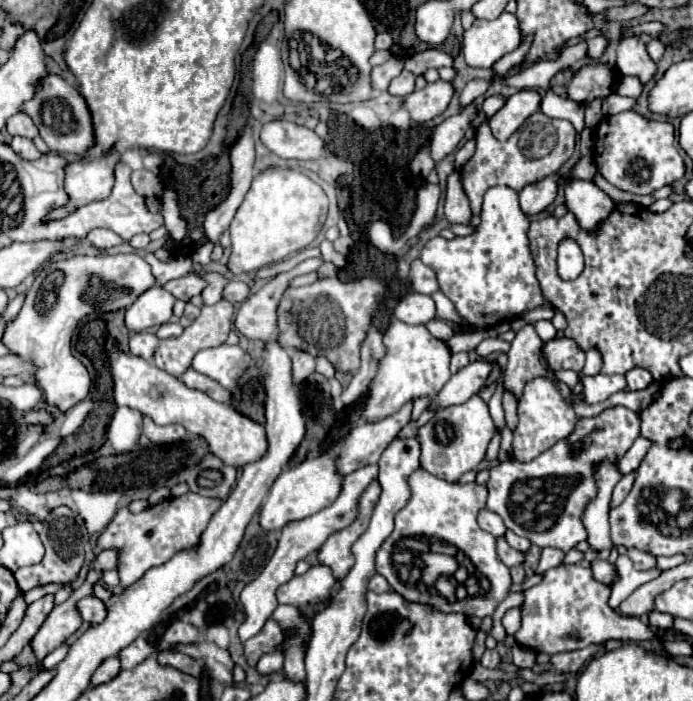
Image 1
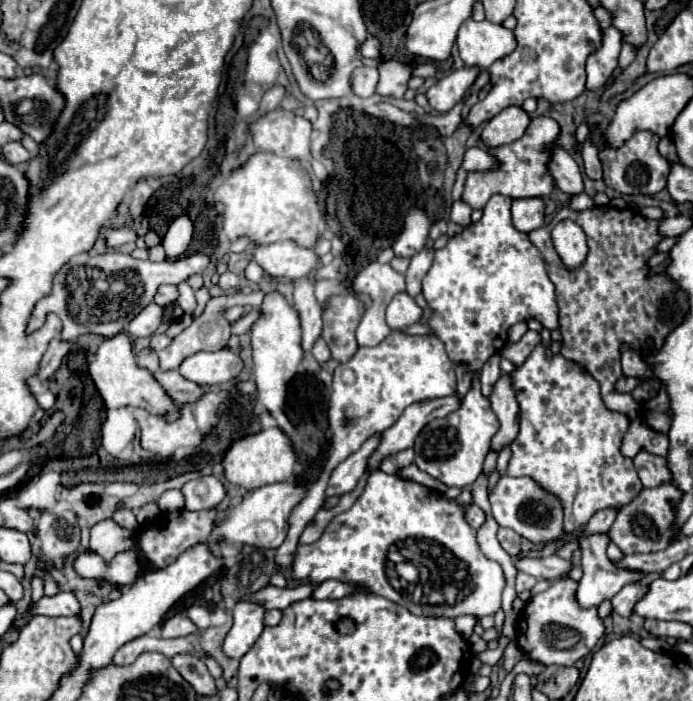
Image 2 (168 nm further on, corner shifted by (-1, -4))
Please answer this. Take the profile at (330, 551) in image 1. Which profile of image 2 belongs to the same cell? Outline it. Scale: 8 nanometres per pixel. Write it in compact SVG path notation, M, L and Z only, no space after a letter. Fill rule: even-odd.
M377 469L349 511L335 515L315 543L297 547L293 579L311 579L311 583L321 583L327 579L359 583L365 587L365 593L387 597L409 609L413 615L437 617L437 611L451 619L459 615L493 615L501 607L501 593L507 579L501 565L481 553L477 531L465 519L467 507L469 505L461 505L457 499L449 499L417 481L407 481L399 475L387 475ZM393 553L401 553L403 561L411 561L423 571L425 567L433 571L437 571L437 567L449 571L463 569L463 577L469 579L473 587L463 601L455 603L453 607L431 605L423 597L425 589L421 583L407 585L399 579L393 569Z

